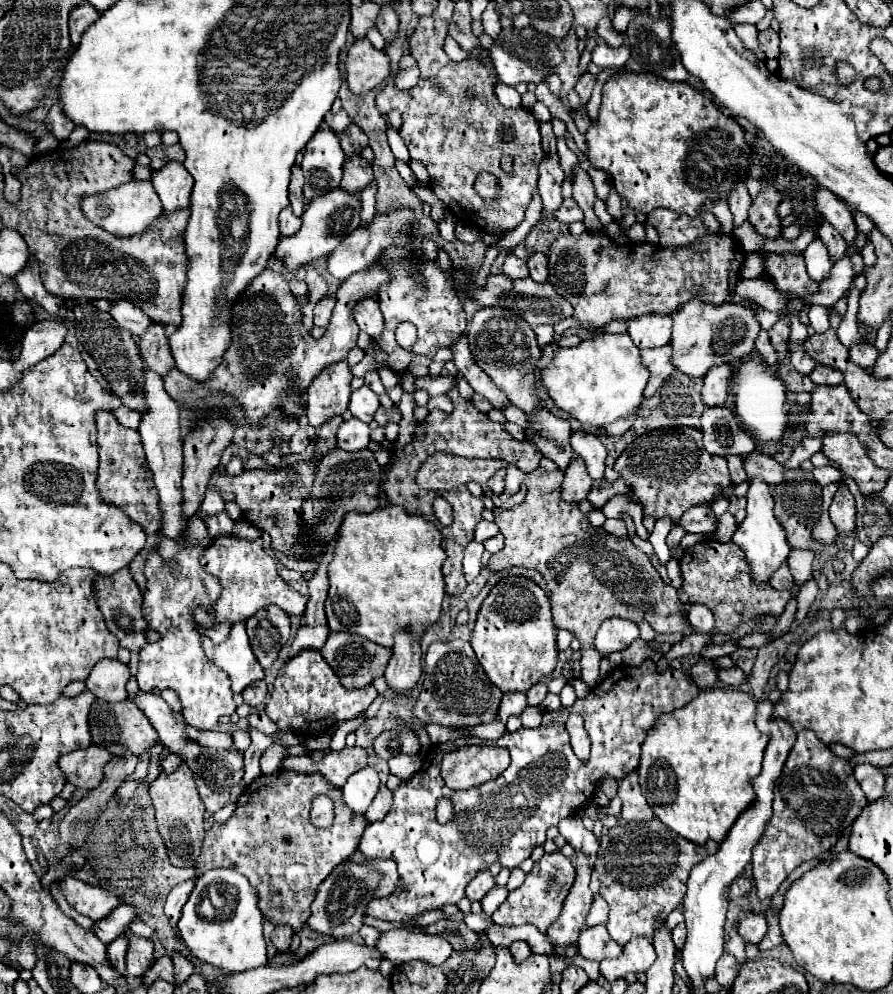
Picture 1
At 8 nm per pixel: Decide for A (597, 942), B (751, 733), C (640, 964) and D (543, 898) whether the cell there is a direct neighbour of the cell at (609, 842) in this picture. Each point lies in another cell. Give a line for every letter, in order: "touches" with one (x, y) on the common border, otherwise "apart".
A: touches (612, 937)
B: touches (682, 835)
C: touches (637, 936)
D: apart

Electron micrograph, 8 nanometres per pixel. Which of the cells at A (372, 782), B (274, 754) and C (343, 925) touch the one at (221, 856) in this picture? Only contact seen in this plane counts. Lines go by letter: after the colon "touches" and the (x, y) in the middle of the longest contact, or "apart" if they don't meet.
A: touches (347, 805)
B: touches (271, 773)
C: touches (323, 881)

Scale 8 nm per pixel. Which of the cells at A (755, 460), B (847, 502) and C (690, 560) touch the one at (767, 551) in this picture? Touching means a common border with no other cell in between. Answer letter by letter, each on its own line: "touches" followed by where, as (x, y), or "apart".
A: touches (759, 477)
B: apart
C: touches (748, 566)

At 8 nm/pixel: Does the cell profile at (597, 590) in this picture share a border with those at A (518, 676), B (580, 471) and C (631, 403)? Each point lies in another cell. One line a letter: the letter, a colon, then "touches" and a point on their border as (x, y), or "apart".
A: touches (551, 612)
B: touches (561, 492)
C: apart

